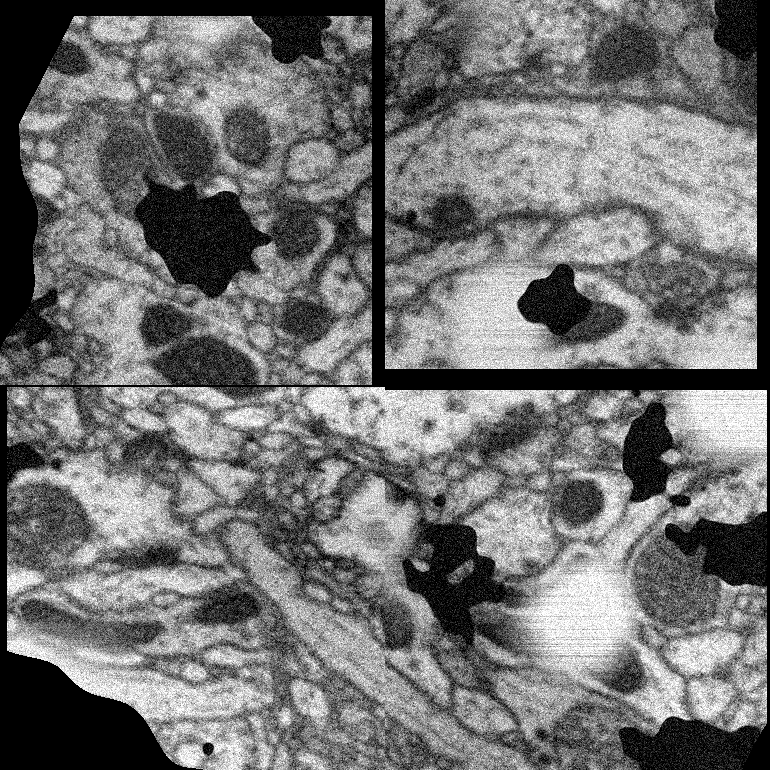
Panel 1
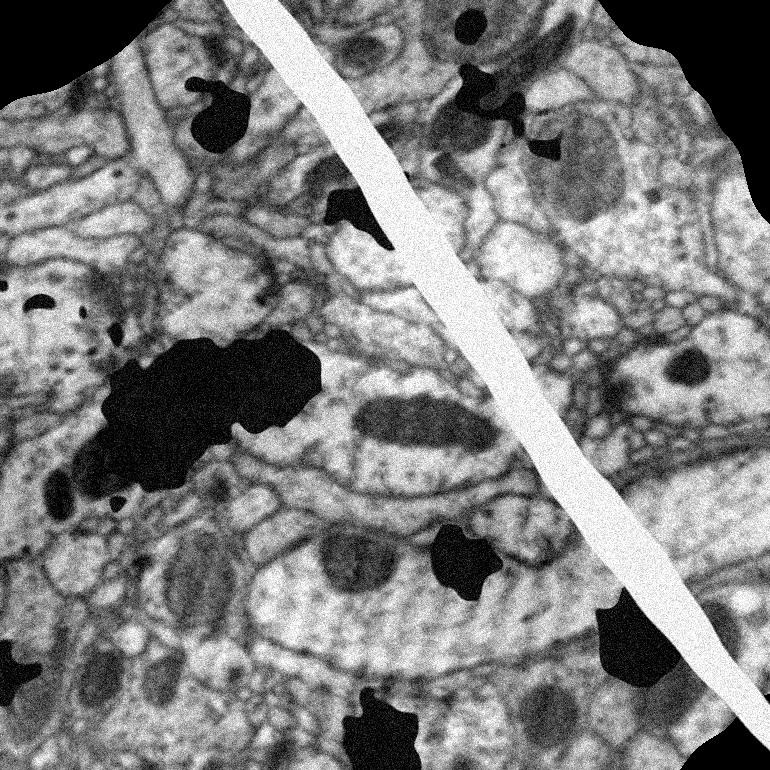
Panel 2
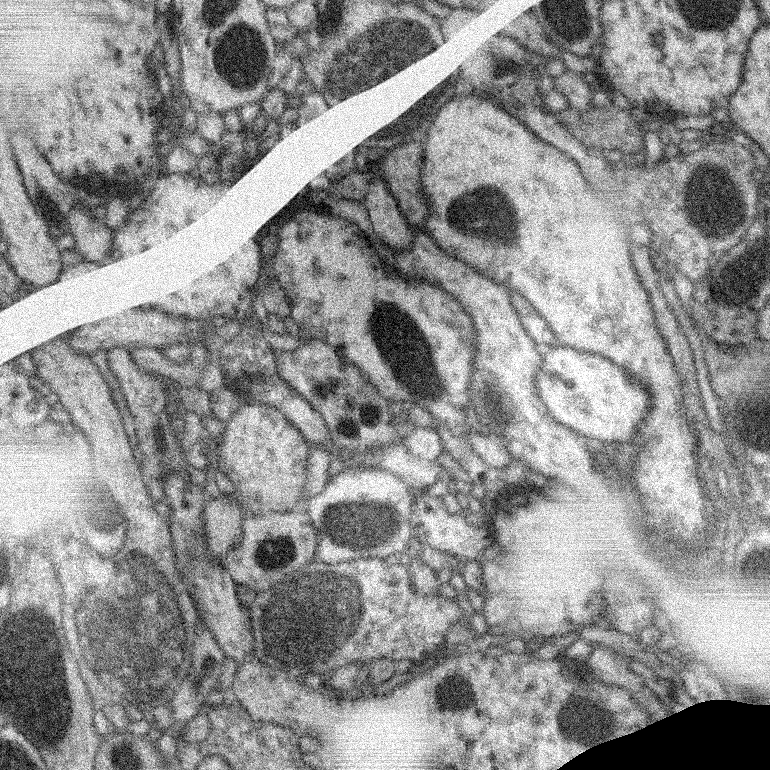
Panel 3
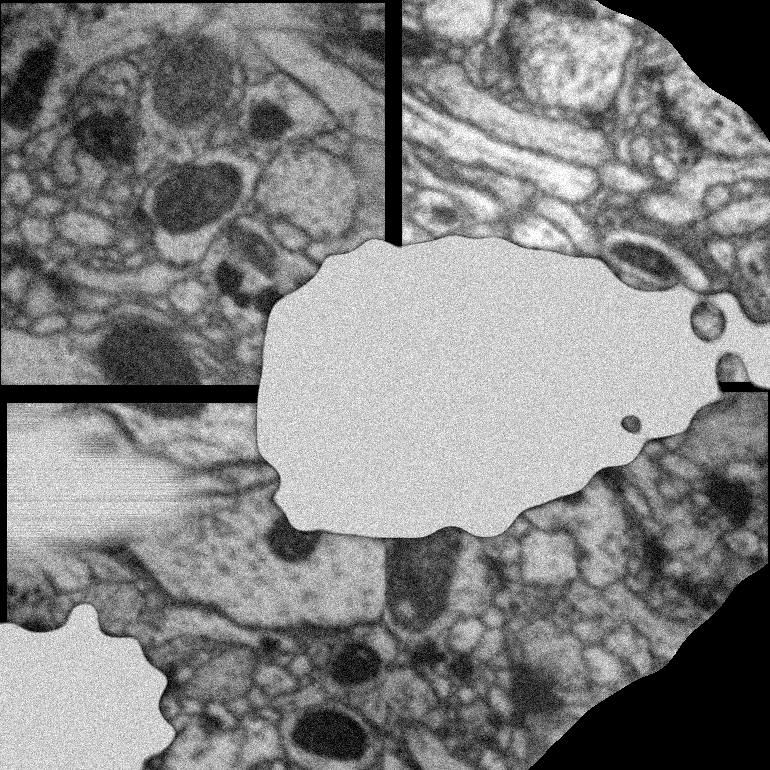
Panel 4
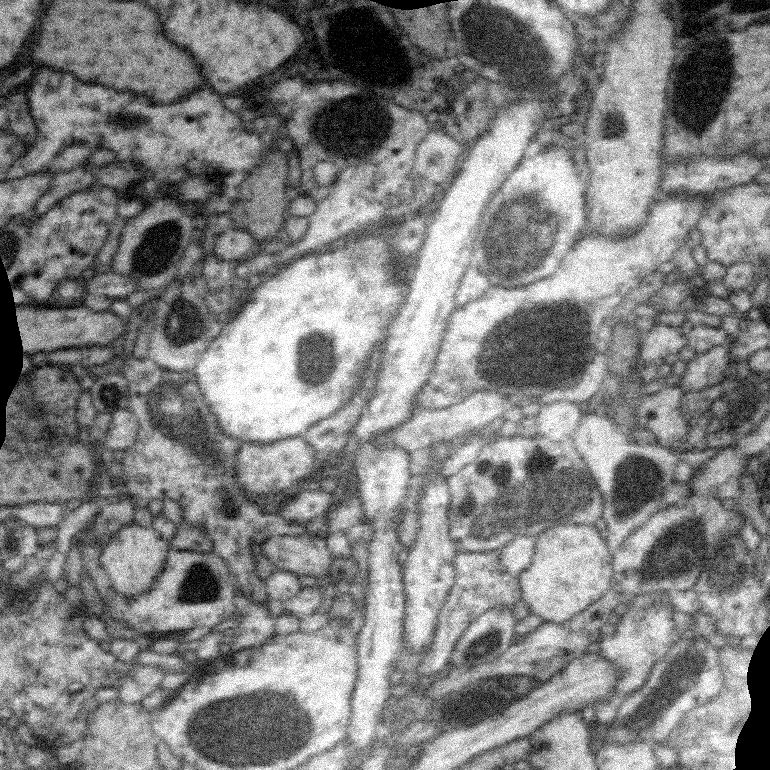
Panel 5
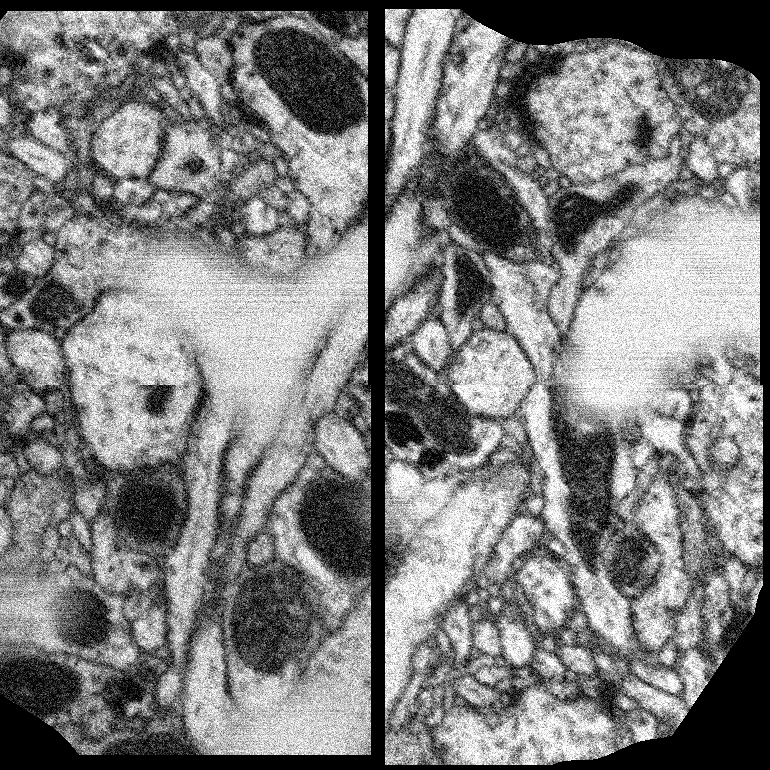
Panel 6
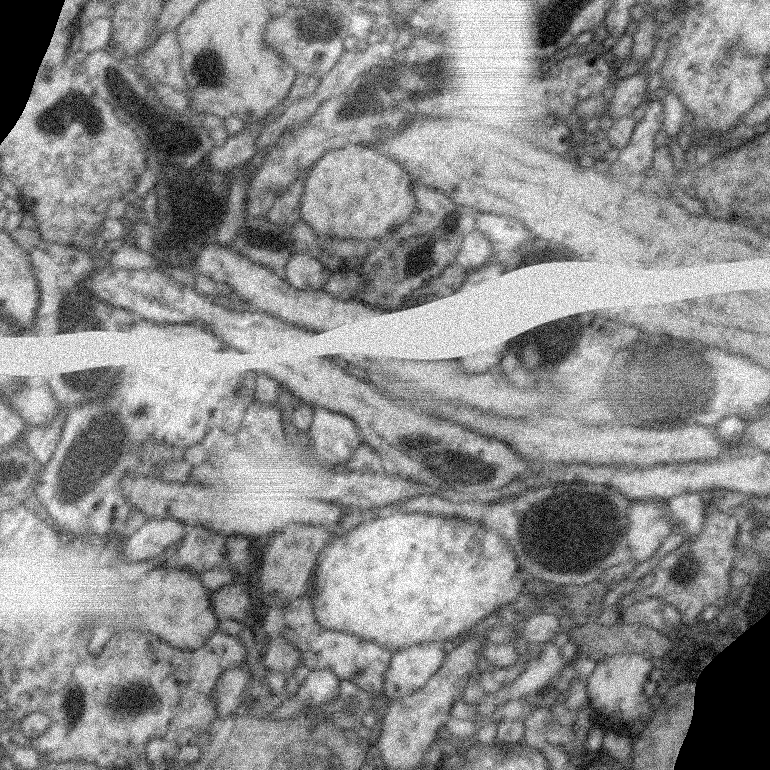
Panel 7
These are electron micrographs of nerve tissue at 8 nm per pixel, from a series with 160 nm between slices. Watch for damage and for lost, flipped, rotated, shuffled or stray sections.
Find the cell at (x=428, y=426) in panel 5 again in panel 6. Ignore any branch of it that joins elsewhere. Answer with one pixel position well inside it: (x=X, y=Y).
(x=339, y=442)

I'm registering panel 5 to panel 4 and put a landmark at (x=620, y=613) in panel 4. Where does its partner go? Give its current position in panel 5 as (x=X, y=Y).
(x=40, y=560)

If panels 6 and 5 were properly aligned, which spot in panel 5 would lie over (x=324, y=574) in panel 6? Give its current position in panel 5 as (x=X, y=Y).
(x=546, y=292)

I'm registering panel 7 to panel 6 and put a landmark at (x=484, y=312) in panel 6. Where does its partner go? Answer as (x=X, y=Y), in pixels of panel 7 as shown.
(x=281, y=219)

